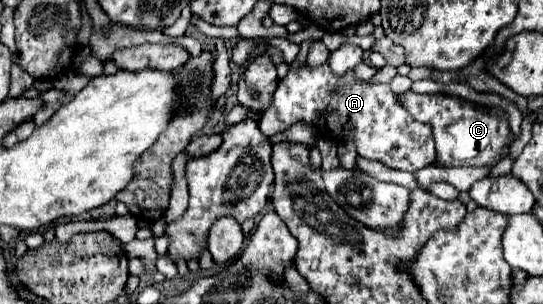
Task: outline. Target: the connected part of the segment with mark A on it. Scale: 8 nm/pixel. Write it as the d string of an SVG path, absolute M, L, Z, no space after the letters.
M304 66L290 70L288 76L278 84L274 94L274 106L264 112L260 130L266 136L284 132L294 122L304 120L318 128L318 132L330 132L336 140L352 138L360 156L378 160L390 168L418 172L436 162L434 138L430 124L414 120L394 98L388 84L354 82L354 72L346 76L332 74L330 66L320 68Z

